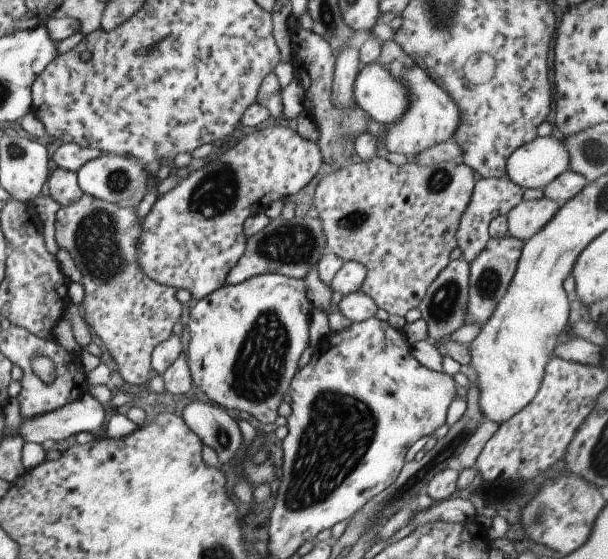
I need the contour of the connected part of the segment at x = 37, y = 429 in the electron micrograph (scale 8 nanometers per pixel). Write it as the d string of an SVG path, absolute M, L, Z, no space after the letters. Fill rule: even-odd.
M87 391L84 392L76 401L60 407L60 409L54 409L54 411L48 411L48 413L42 413L42 415L36 415L32 419L22 419L22 427L20 427L20 435L24 439L24 443L37 443L42 444L44 441L58 441L59 439L66 439L70 435L77 435L81 431L84 433L92 433L94 437L105 437L104 428L107 423L106 411L104 407L96 397L92 397Z

